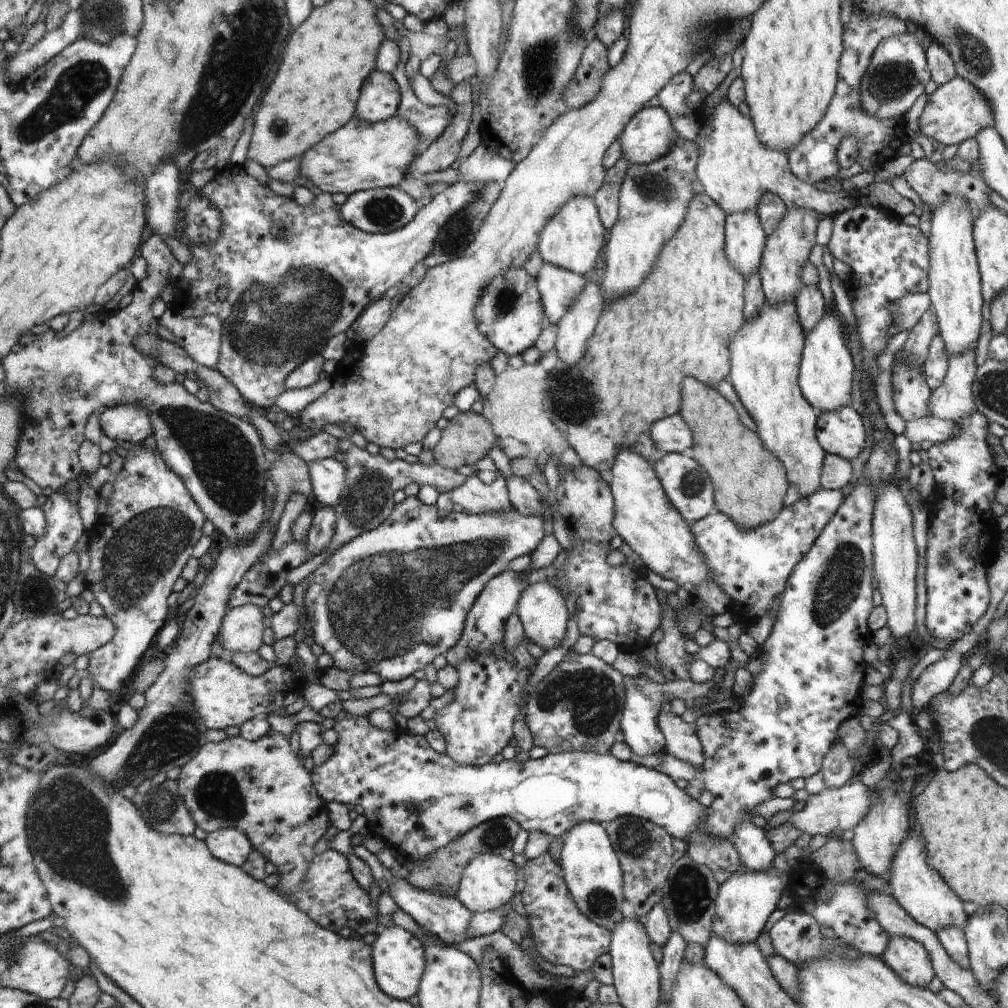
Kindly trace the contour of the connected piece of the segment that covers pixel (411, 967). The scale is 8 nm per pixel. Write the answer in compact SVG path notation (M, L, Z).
M382 927L372 943L373 972L378 985L389 997L408 1000L421 987L422 976L425 975L425 948L412 933L401 927Z

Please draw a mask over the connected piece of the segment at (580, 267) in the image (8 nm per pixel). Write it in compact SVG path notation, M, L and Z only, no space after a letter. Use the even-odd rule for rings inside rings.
M574 196L542 228L537 250L543 262L585 276L596 266L598 254L604 246L604 228L604 222L598 218L597 204L593 198Z

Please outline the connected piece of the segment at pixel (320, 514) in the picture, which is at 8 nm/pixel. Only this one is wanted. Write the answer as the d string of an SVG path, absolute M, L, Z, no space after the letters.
M321 506L312 512L312 525L307 537L308 560L326 551L335 528L335 513L330 506Z

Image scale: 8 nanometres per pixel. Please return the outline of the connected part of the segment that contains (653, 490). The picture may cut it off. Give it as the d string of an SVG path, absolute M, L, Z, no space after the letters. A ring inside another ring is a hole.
M622 448L614 460L611 477L609 486L614 500L612 526L614 526L620 542L625 542L630 546L648 569L663 579L674 580L680 587L691 588L698 586L700 582L712 581L712 572L706 566L706 560L694 542L694 534L690 532L690 525L666 496L664 486L657 477L653 464L642 454L638 454L636 449Z

